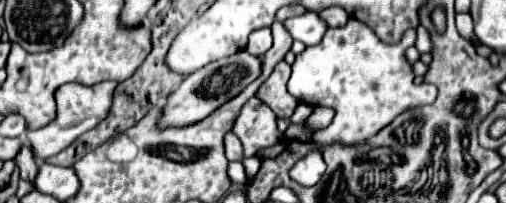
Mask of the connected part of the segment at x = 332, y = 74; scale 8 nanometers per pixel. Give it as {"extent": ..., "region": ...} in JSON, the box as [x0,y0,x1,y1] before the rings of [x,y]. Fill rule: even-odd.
{"extent":[289,17,437,185],"region":[[[349,17],[345,27],[337,27],[337,29],[327,29],[323,41],[315,47],[307,47],[303,53],[297,55],[295,63],[293,63],[293,75],[289,79],[289,93],[299,99],[301,103],[309,103],[309,105],[321,105],[321,107],[331,107],[335,109],[335,117],[333,123],[321,131],[315,131],[311,135],[311,143],[315,145],[315,149],[311,149],[307,155],[303,155],[295,167],[289,171],[291,179],[295,179],[301,185],[315,185],[321,175],[325,173],[325,161],[323,161],[323,147],[325,145],[357,145],[363,143],[367,139],[371,139],[375,133],[379,133],[379,129],[383,129],[385,125],[389,125],[397,115],[421,107],[421,105],[431,105],[437,97],[437,87],[429,85],[429,87],[421,87],[415,83],[415,73],[413,73],[413,65],[407,61],[405,51],[409,47],[415,45],[415,29],[409,29],[409,33],[401,39],[401,45],[385,45],[381,41],[377,41],[377,35],[359,19]]]}

